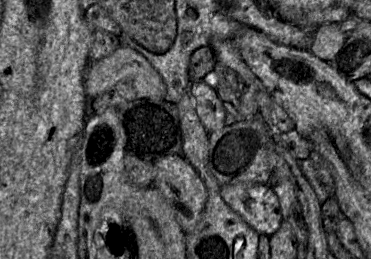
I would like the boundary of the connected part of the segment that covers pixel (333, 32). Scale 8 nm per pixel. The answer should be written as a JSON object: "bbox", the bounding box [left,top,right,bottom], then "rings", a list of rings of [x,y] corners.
{"bbox":[309,23,346,62],"rings":[[[324,23],[313,31],[309,50],[318,58],[328,62],[342,49],[346,38],[339,23]]]}

